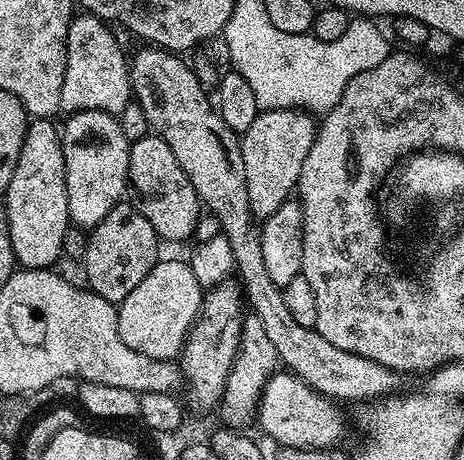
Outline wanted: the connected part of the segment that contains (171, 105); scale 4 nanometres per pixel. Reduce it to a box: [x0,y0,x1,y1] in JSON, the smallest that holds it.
[129,45,400,401]

